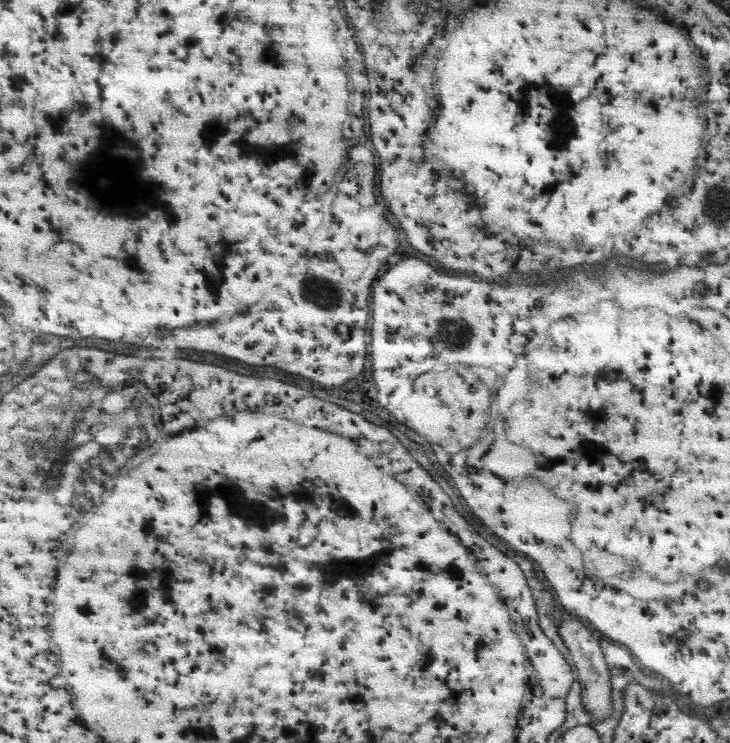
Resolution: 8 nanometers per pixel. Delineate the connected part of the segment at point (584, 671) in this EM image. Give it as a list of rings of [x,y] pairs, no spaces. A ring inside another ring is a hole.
[[[565,620],[559,626],[559,634],[563,636],[567,648],[571,651],[578,676],[579,682],[582,684],[582,701],[584,707],[593,715],[593,718],[598,721],[608,719],[614,711],[614,690],[612,684],[612,674],[610,673],[609,664],[606,661],[606,655],[601,650],[599,640],[595,640],[593,632],[581,624],[579,620]]]

